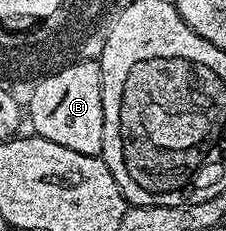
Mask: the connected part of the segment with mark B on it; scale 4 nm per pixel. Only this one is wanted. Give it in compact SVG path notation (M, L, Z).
M98 59L77 61L39 87L34 100L34 118L39 128L35 135L49 138L57 146L69 146L77 154L102 157L105 118Z

